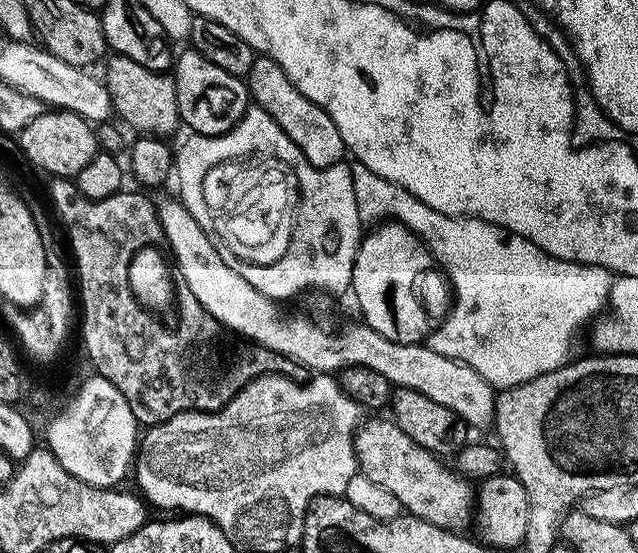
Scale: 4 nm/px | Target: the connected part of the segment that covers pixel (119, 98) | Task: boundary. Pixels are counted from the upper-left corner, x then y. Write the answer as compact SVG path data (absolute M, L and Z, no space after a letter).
M115 54L107 57L104 66L102 79L112 99L112 111L130 127L137 128L137 133L168 138L176 127L181 127L176 82L168 72L155 72L130 58Z

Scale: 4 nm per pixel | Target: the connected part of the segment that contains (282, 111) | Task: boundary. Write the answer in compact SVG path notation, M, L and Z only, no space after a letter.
M257 55L254 66L250 66L248 71L246 83L251 103L266 110L266 114L270 114L270 118L274 118L278 126L282 126L286 138L290 138L290 142L294 142L294 146L302 150L310 166L329 168L345 159L346 149L342 134L338 134L334 118L330 118L330 114L322 110L322 106L310 102L310 98L306 98L306 94L302 94L302 90L298 90L298 86L294 86L290 78L286 78L286 70L282 70L282 66L274 62L274 58Z

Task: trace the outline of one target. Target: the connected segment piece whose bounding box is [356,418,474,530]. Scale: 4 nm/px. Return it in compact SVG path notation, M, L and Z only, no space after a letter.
M365 419L356 430L356 467L360 474L394 494L407 515L417 516L445 530L464 530L474 520L474 488L459 472L451 467L444 468L444 464L441 457L406 438L406 434L402 434L402 430L391 419Z

